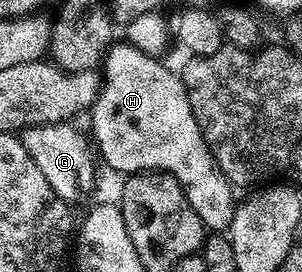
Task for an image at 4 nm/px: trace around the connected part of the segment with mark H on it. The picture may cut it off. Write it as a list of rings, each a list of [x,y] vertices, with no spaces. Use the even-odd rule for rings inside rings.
[[[116,42],[103,56],[101,64],[101,83],[99,96],[89,108],[91,115],[91,135],[100,160],[104,159],[115,171],[123,171],[124,176],[138,175],[153,171],[166,171],[181,185],[189,205],[201,217],[204,228],[211,233],[223,233],[233,221],[237,204],[233,184],[221,173],[189,105],[187,90],[182,78],[175,75],[156,56],[141,53],[132,43]]]

